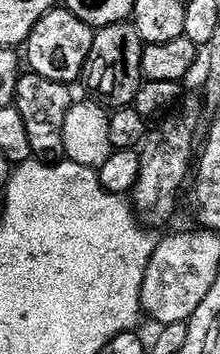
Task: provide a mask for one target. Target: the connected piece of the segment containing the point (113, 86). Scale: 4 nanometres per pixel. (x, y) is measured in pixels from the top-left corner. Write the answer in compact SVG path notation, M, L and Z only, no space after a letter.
M131 20L95 27L90 52L86 52L86 60L79 77L79 81L84 82L85 88L89 90L87 93L108 108L131 104L142 83L140 60L145 45Z

